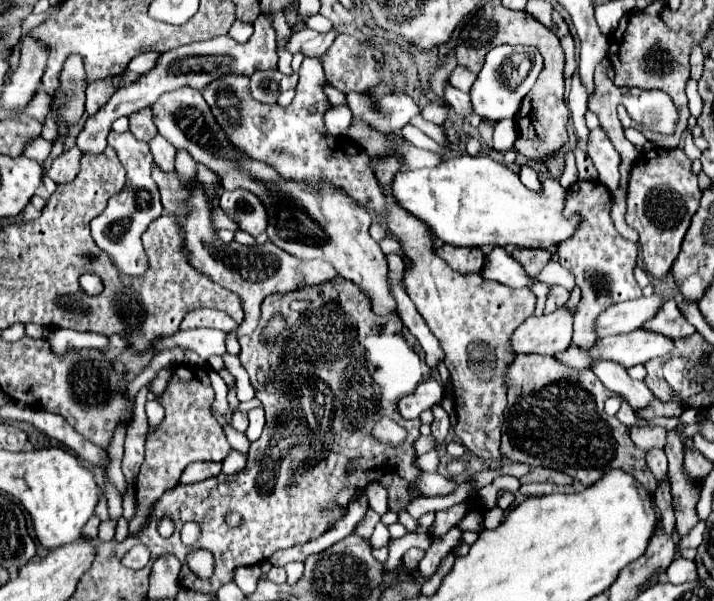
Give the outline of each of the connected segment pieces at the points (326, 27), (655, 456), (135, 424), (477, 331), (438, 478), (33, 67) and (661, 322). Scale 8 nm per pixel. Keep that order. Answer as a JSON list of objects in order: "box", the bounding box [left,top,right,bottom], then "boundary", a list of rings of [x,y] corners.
[{"box":[305,15,331,33],"boundary":[[[313,15],[313,17],[309,17],[307,21],[305,21],[305,27],[309,27],[309,29],[315,29],[315,31],[319,31],[319,33],[323,33],[323,31],[331,31],[331,21],[329,19],[325,19],[323,15]]]},{"box":[646,449,668,484],"boundary":[[[651,449],[651,451],[646,454],[646,462],[654,474],[657,484],[660,484],[668,472],[668,461],[664,450]]]},{"box":[123,387,147,485],"boundary":[[[143,387],[135,397],[135,407],[131,413],[131,421],[127,425],[127,437],[125,437],[125,457],[123,457],[123,473],[125,481],[133,485],[133,479],[139,473],[139,467],[143,463],[145,455],[145,439],[147,439],[147,415],[145,415],[145,401],[147,401],[147,387]]]},{"box":[371,157,535,459],"boundary":[[[397,157],[391,159],[379,159],[379,161],[371,161],[371,167],[385,191],[387,197],[387,207],[389,207],[389,215],[387,215],[387,229],[399,237],[407,257],[411,259],[413,267],[405,271],[405,285],[407,285],[407,295],[411,297],[411,301],[415,303],[417,311],[425,317],[429,329],[433,331],[433,335],[439,339],[443,351],[445,351],[445,365],[451,373],[451,385],[453,385],[453,397],[455,397],[455,413],[457,413],[457,425],[455,425],[455,433],[461,439],[461,443],[473,451],[477,457],[481,459],[501,459],[499,453],[499,441],[501,441],[501,425],[503,425],[503,409],[507,405],[507,387],[503,385],[503,375],[507,371],[507,367],[513,363],[513,355],[511,355],[511,333],[527,319],[533,315],[535,311],[535,295],[531,293],[529,287],[523,289],[511,289],[507,285],[501,285],[497,281],[487,281],[481,277],[481,273],[469,273],[469,275],[461,275],[457,271],[453,271],[441,257],[435,255],[433,251],[433,235],[427,231],[427,225],[423,225],[419,219],[415,219],[413,215],[409,215],[407,211],[403,211],[393,195],[391,195],[391,181],[395,177],[395,173],[403,171],[403,165]]]},{"box":[417,473,457,497],"boundary":[[[423,473],[423,475],[419,477],[419,483],[417,483],[417,491],[419,491],[419,495],[423,495],[423,497],[447,495],[447,493],[451,493],[455,487],[457,487],[457,485],[455,485],[451,479],[443,477],[443,475],[439,475],[439,473]]]},{"box":[1,35,47,109],"boundary":[[[29,35],[21,37],[19,43],[21,63],[11,77],[11,83],[3,87],[1,109],[23,109],[35,95],[37,85],[47,63],[47,49],[37,41],[31,41]]]},{"box":[641,299,695,339],"boundary":[[[673,299],[665,301],[661,305],[659,313],[651,321],[647,321],[647,325],[643,325],[641,329],[647,329],[651,333],[661,333],[661,335],[667,335],[671,339],[689,337],[689,335],[695,333],[695,327],[685,321],[685,317],[679,313]]]}]

